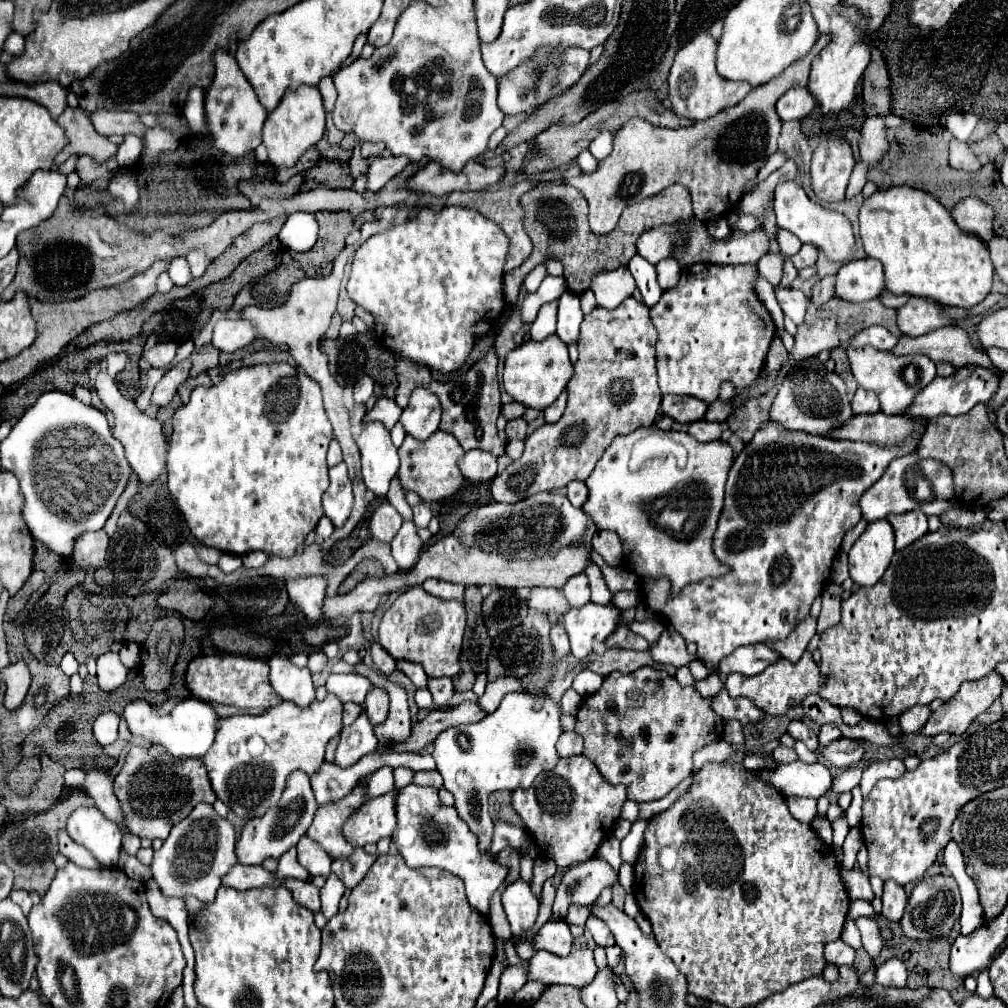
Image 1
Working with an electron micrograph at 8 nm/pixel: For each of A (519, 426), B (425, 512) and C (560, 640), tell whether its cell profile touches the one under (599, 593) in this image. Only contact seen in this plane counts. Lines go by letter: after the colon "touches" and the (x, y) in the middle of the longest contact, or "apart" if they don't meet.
A: apart
B: apart
C: apart

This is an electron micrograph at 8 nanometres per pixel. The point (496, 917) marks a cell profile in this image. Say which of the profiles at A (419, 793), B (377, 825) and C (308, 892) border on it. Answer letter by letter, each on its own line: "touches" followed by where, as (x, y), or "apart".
A: touches (489, 902)
B: apart
C: apart

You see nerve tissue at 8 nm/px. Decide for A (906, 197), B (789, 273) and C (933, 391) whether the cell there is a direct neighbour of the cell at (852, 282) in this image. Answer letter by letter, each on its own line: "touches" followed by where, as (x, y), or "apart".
A: touches (882, 269)
B: apart
C: apart

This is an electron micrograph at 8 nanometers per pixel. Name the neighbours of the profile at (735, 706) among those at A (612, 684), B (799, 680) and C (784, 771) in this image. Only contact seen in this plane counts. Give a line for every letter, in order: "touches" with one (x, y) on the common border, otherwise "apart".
A: touches (714, 712)
B: touches (744, 697)
C: apart

